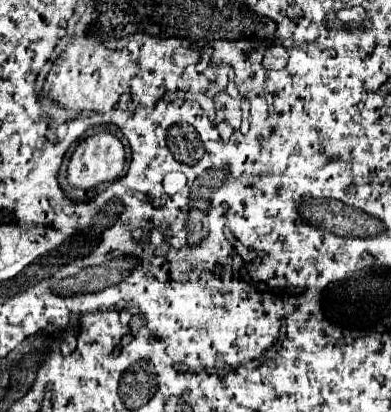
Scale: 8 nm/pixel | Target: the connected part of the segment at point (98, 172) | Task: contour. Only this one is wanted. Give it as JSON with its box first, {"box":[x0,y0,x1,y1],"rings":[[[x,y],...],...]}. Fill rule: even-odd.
{"box":[68,134,124,190],"rings":[[[94,134],[78,144],[70,158],[68,166],[68,182],[70,186],[78,186],[82,190],[92,188],[102,182],[114,182],[124,168],[124,146],[114,134]]]}

